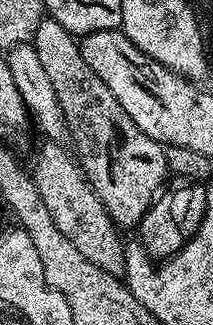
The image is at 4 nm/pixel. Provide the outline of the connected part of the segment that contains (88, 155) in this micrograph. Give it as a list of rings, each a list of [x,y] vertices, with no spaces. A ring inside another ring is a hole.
[[[44,16],[35,32],[33,44],[53,83],[67,123],[69,141],[75,144],[74,156],[80,169],[87,174],[87,182],[101,199],[116,227],[138,226],[145,211],[149,211],[164,188],[163,180],[169,177],[166,148],[149,139],[149,135],[145,135],[145,131],[125,115],[125,107],[113,99],[113,91],[93,75],[93,67],[89,67],[81,55],[76,34],[65,31],[65,27],[52,17]]]

